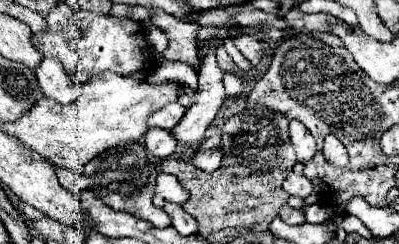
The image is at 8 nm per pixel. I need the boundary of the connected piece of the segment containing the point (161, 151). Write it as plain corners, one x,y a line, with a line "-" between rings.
149,129
145,135
145,147
155,157
169,157
177,147
177,139
173,139
171,131
165,129

